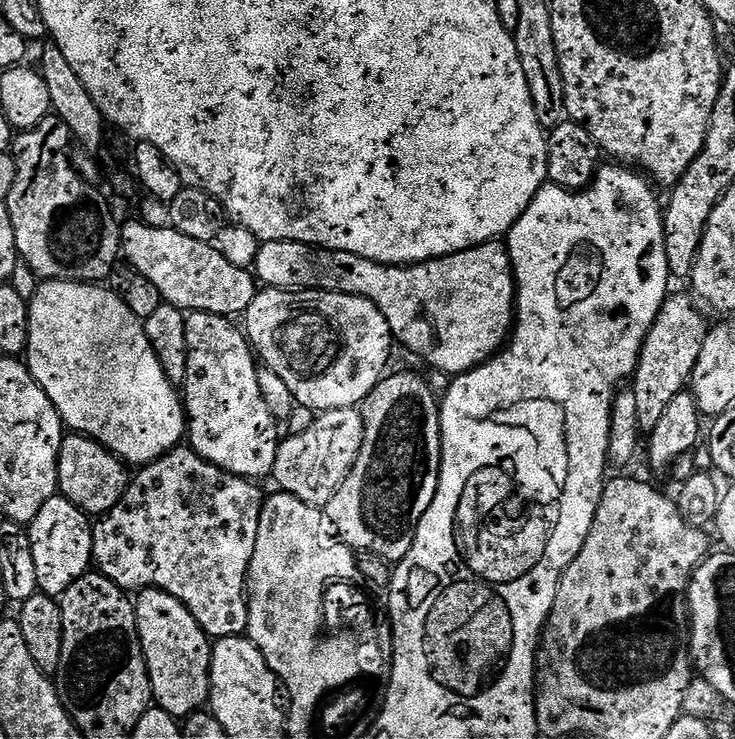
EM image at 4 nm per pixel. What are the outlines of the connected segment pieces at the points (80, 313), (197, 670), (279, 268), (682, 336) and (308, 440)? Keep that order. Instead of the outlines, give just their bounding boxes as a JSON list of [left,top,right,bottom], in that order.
[[26,280,186,466],[135,588,212,718],[254,240,514,374],[631,293,710,434],[271,408,366,508]]

